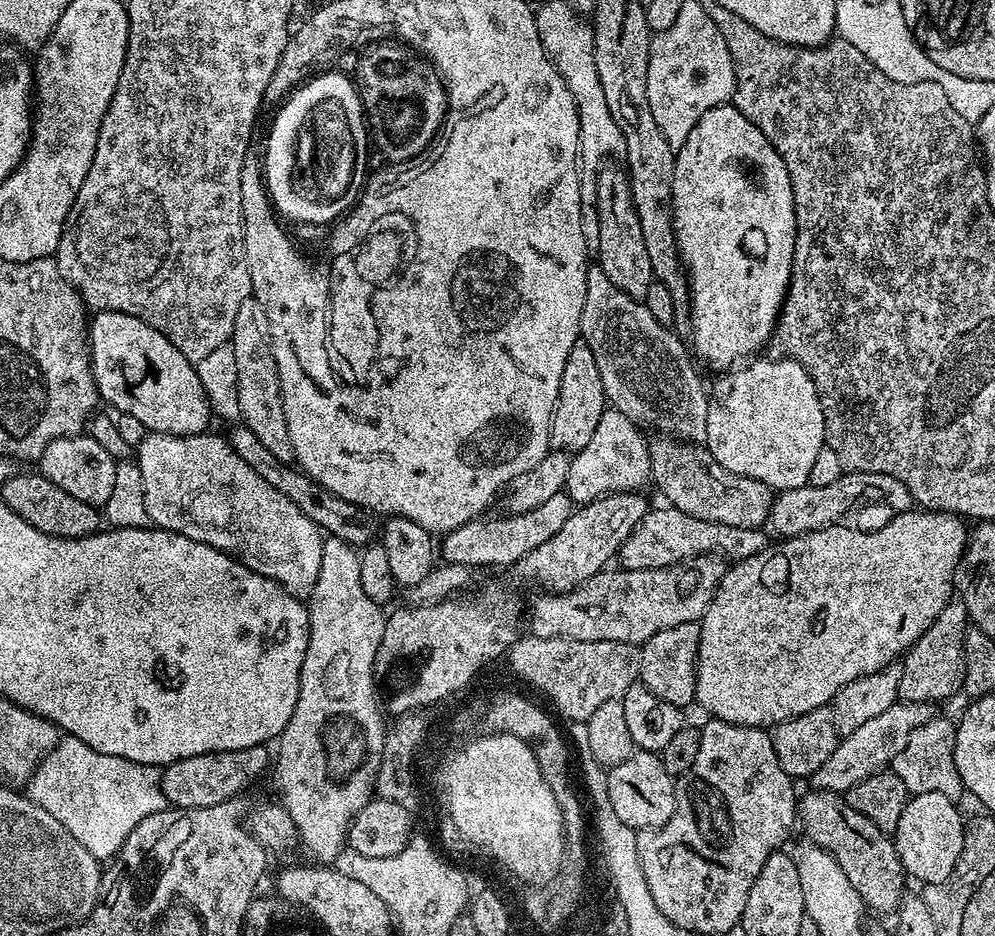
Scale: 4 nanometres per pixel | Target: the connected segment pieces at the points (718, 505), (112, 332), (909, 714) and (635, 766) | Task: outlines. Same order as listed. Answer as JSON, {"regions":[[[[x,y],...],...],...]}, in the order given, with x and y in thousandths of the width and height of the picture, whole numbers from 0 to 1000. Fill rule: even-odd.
{"regions":[[[[666,464],[652,465],[650,471],[654,516],[659,516],[660,524],[671,533],[668,535],[674,542],[685,545],[685,549],[693,549],[693,553],[706,553],[706,558],[726,562],[767,565],[771,561],[777,522],[758,511],[730,502],[708,474]]],[[[96,333],[91,339],[88,353],[92,403],[96,416],[101,418],[101,426],[107,433],[117,436],[120,442],[131,442],[131,447],[139,447],[149,462],[162,462],[172,466],[199,466],[210,460],[209,452],[215,449],[212,432],[207,417],[200,407],[197,391],[189,385],[175,365],[171,365],[155,348],[143,344],[143,340],[135,340],[122,333]]],[[[902,750],[896,752],[882,767],[874,767],[867,776],[862,776],[853,786],[847,787],[841,794],[838,806],[822,818],[822,823],[814,831],[814,838],[817,843],[826,846],[838,846],[847,848],[854,844],[866,831],[877,829],[880,825],[891,822],[896,815],[896,811],[911,797],[911,788],[923,780],[931,771],[939,768],[939,756],[936,752],[911,752]]],[[[639,801],[633,810],[629,810],[629,814],[610,822],[613,861],[617,870],[629,878],[629,882],[658,887],[673,876],[673,870],[677,870],[680,834],[677,829],[675,833],[670,818],[663,811],[660,804]]]]}

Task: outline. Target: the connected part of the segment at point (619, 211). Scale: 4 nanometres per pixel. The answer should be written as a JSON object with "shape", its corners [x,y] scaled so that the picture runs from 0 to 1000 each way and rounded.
{"shape":[[[607,179],[598,185],[599,189],[599,232],[603,249],[601,259],[601,283],[612,300],[637,319],[646,322],[649,310],[657,300],[653,275],[649,271],[649,257],[645,254],[645,240],[635,219],[633,194],[630,183],[623,179]]]}

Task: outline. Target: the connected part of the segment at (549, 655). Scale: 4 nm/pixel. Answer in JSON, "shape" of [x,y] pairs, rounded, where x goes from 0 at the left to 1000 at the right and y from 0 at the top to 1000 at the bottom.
{"shape":[[[527,677],[511,693],[509,706],[532,731],[540,735],[571,771],[590,771],[605,750],[624,747],[643,721],[643,694],[625,686],[589,686],[569,682],[541,682]]]}

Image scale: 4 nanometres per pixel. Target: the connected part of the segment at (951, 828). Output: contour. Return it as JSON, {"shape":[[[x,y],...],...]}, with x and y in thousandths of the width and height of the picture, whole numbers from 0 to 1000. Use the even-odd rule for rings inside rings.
{"shape":[[[917,848],[911,857],[911,865],[907,865],[907,874],[903,874],[903,882],[898,890],[898,901],[903,908],[903,917],[907,921],[910,933],[926,946],[950,944],[967,912],[967,895],[969,894],[970,873],[965,873],[962,856],[951,853],[951,848]]]}

